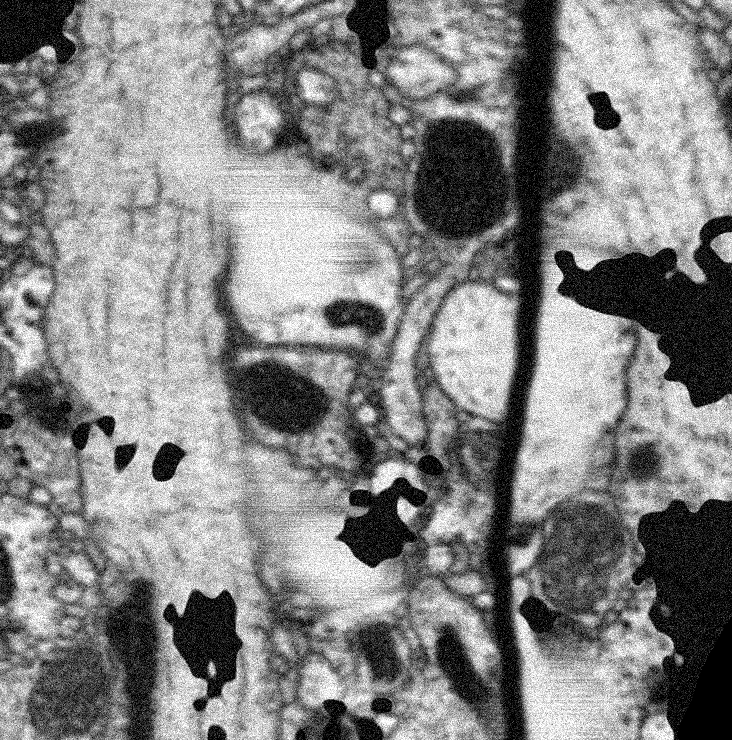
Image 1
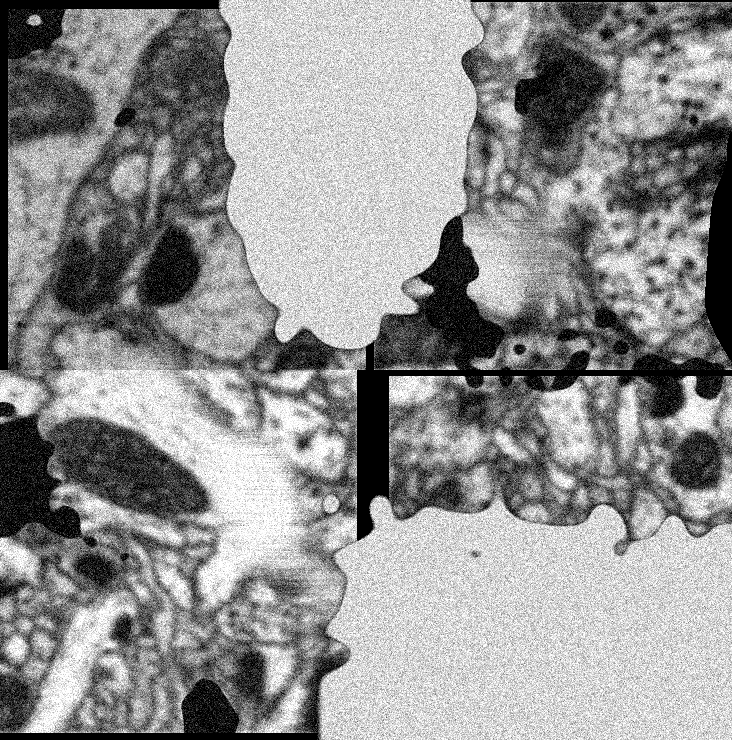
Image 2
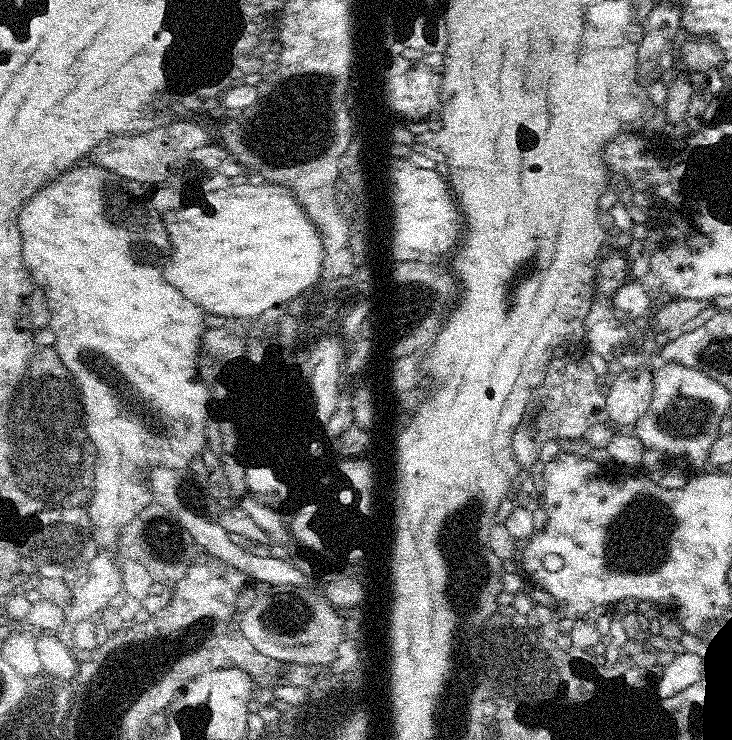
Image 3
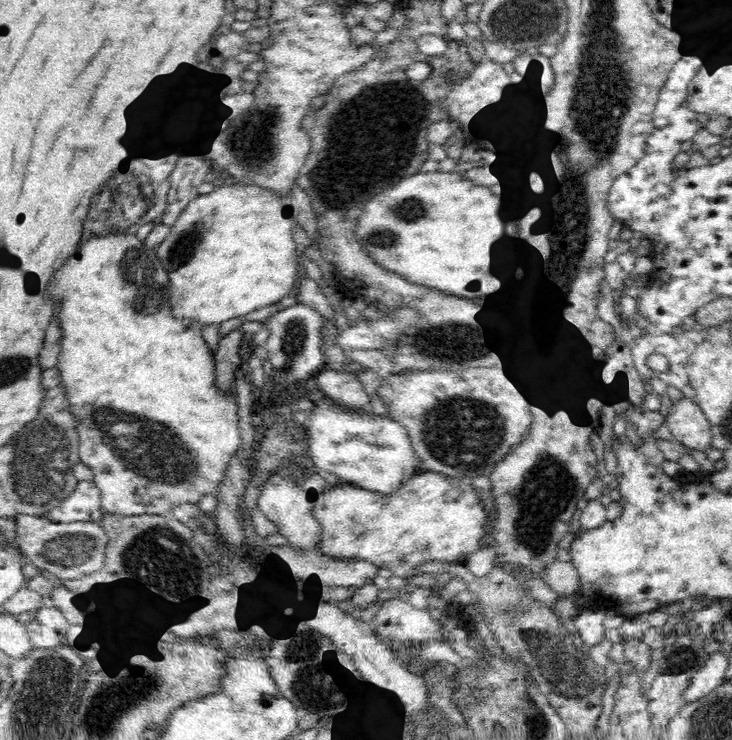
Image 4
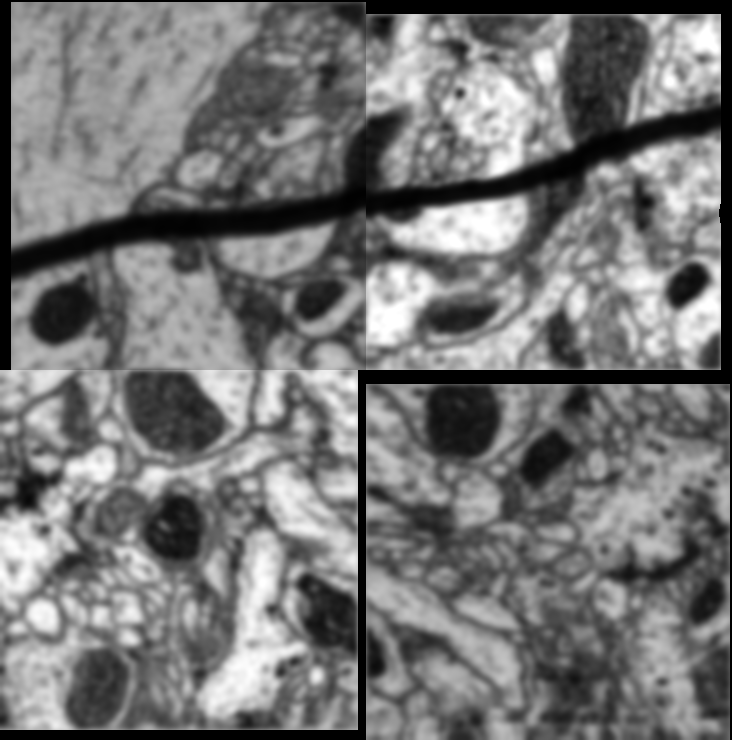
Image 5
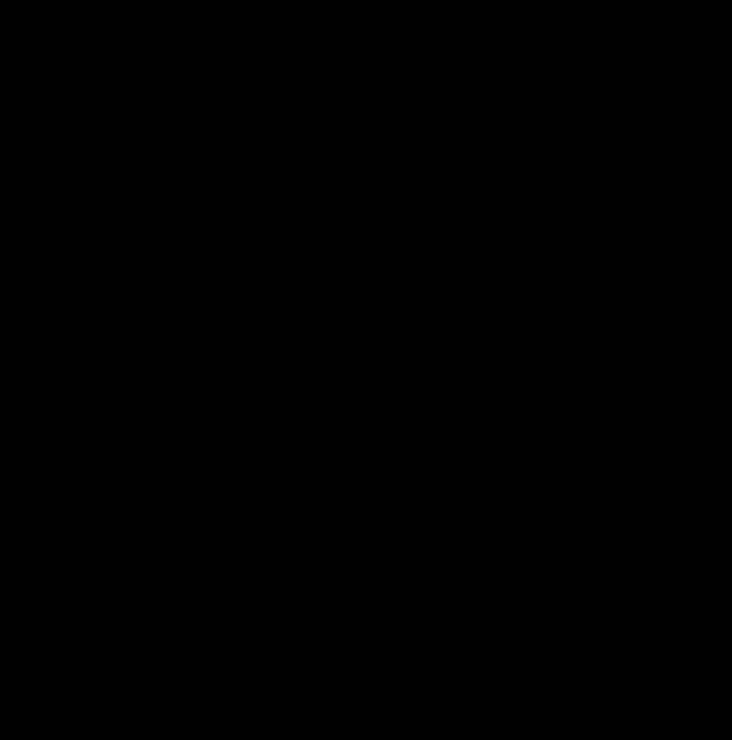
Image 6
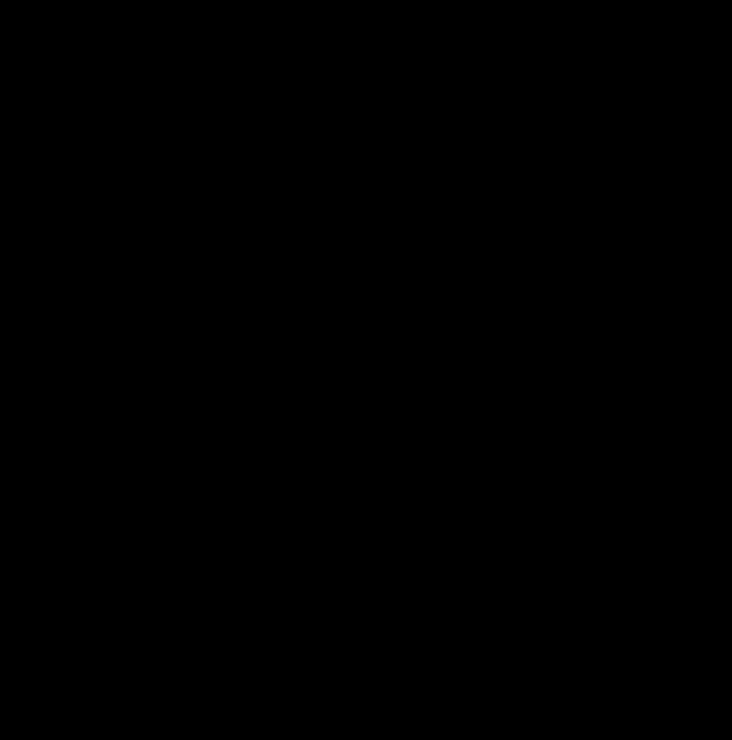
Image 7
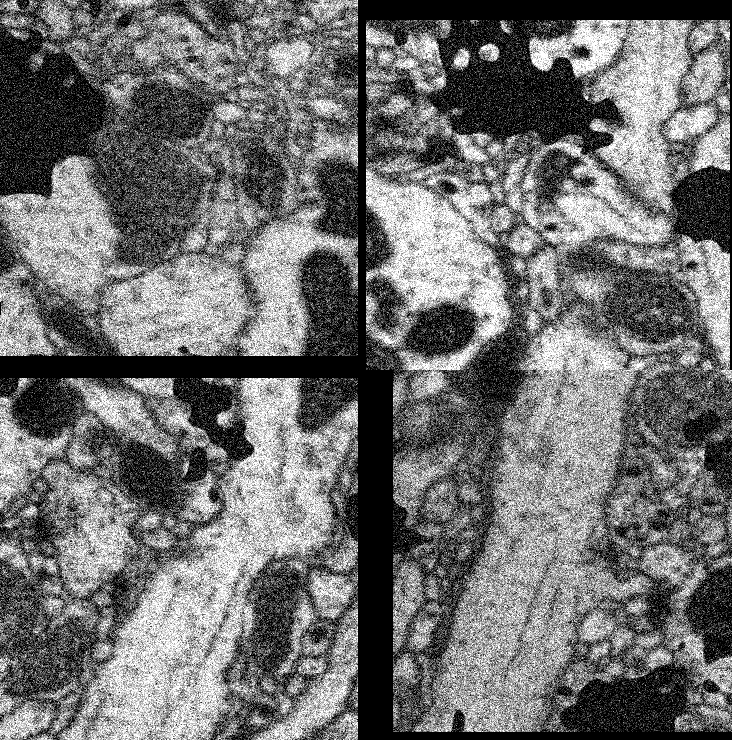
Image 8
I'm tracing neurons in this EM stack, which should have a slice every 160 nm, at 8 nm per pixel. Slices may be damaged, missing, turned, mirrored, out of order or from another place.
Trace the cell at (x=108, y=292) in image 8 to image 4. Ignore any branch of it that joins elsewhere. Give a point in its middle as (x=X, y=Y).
(x=228, y=251)

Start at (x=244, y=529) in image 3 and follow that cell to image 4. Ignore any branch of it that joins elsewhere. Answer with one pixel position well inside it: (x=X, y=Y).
(x=315, y=566)

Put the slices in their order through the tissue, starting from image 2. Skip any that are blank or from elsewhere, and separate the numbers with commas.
2, 5, 4, 3, 1, 8

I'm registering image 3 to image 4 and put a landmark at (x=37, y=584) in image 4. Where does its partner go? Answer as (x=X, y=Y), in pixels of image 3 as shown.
(x=42, y=578)

